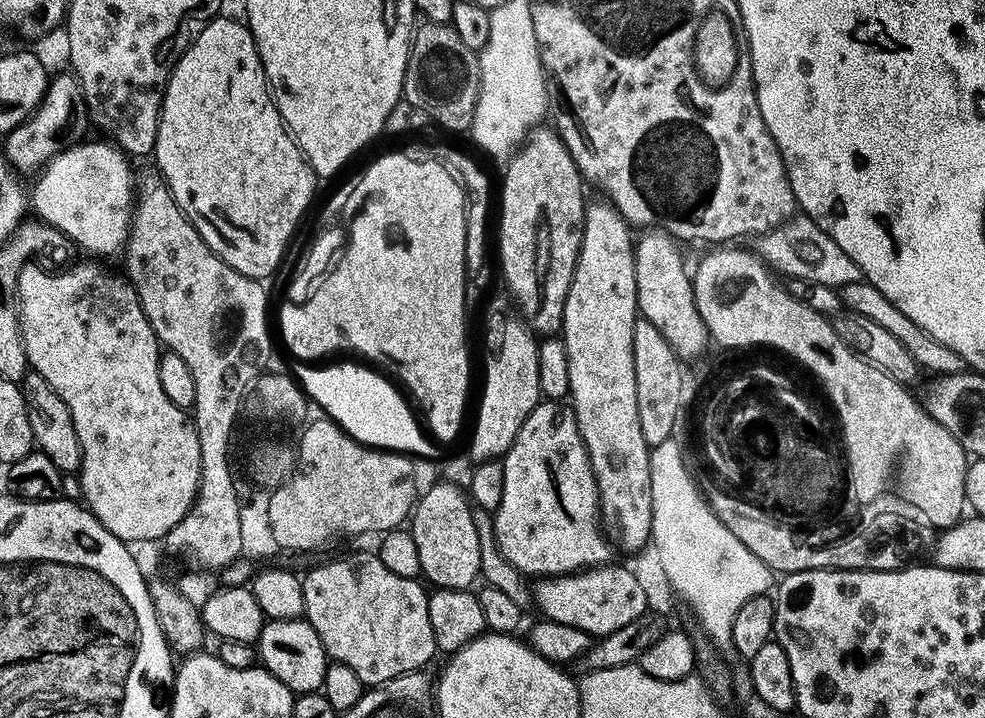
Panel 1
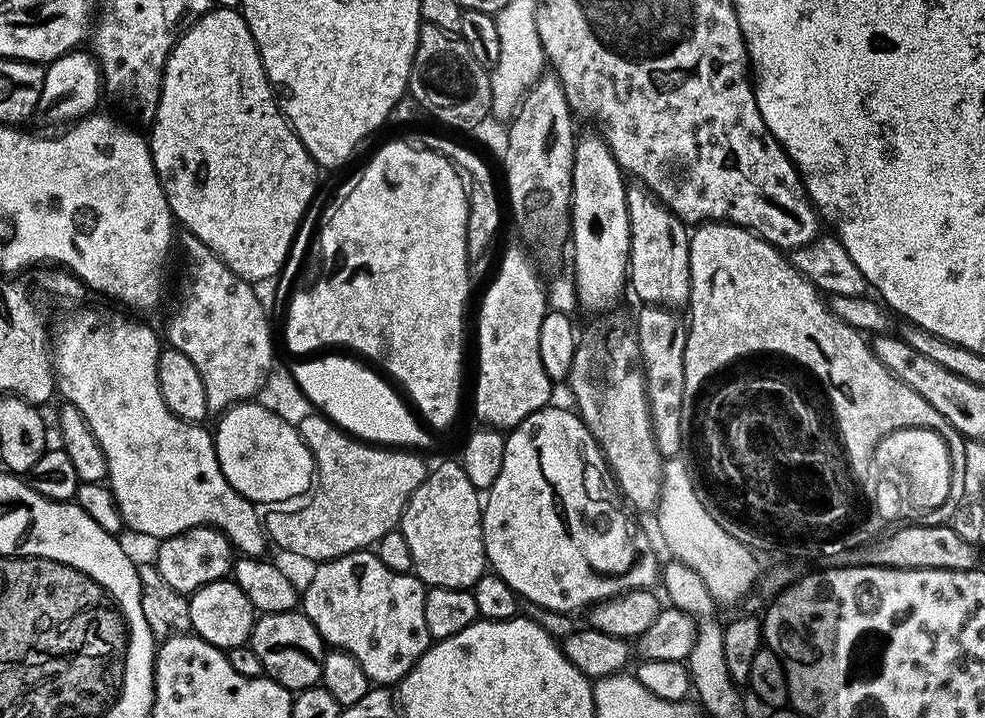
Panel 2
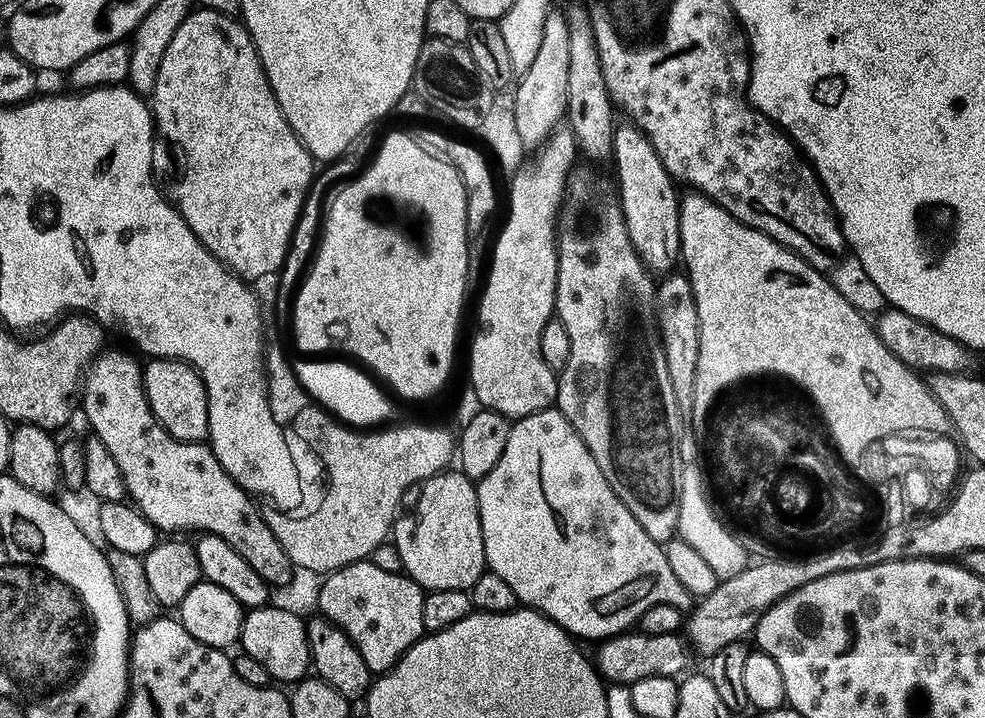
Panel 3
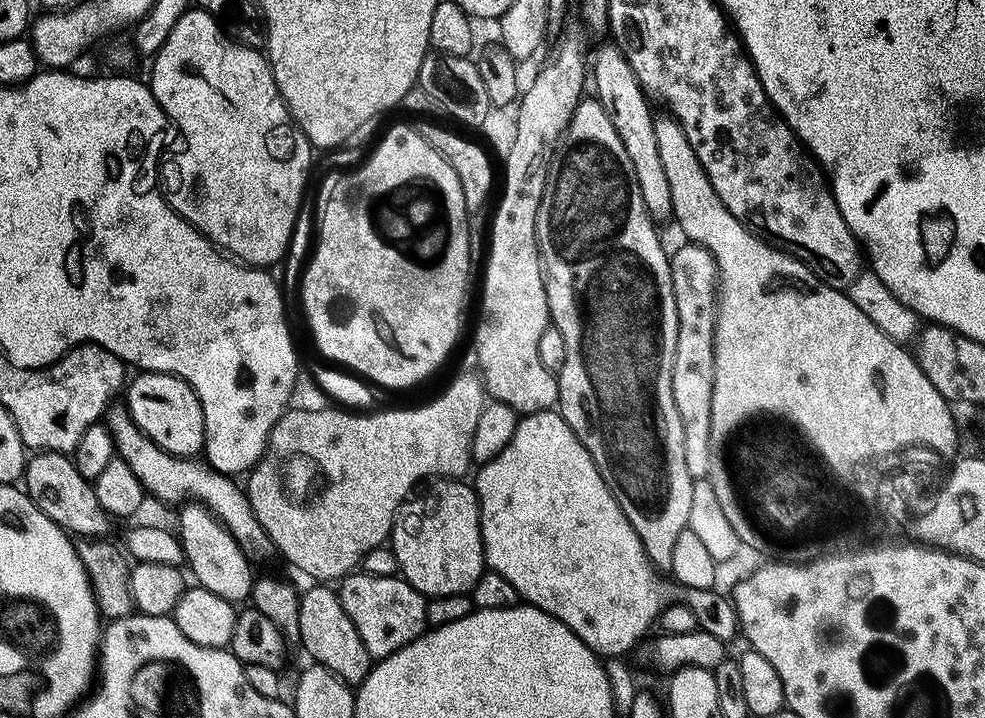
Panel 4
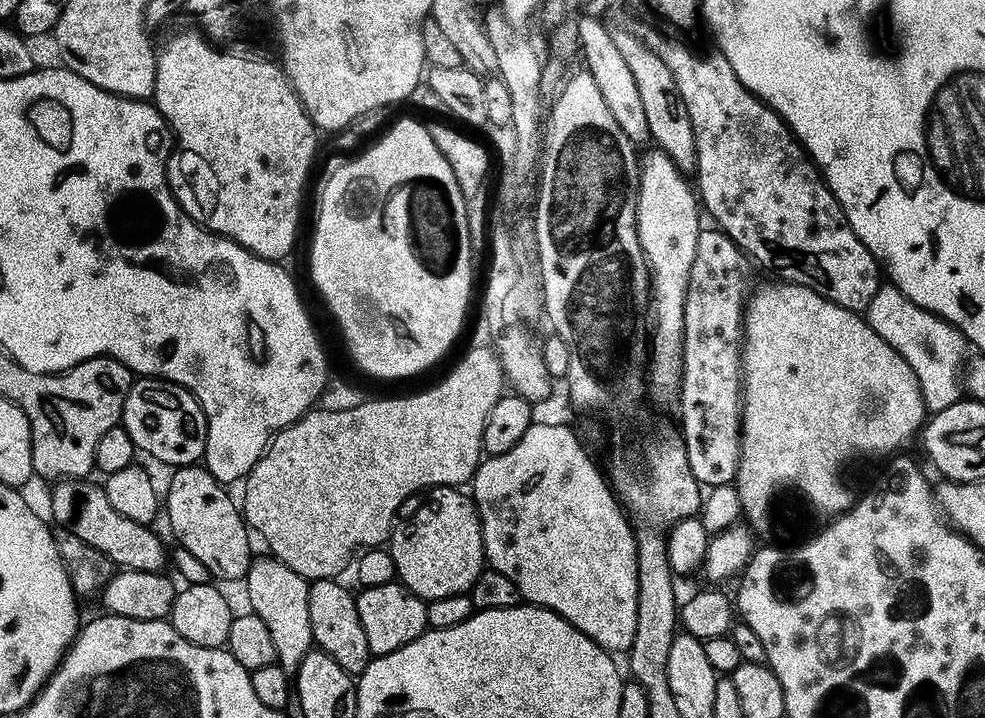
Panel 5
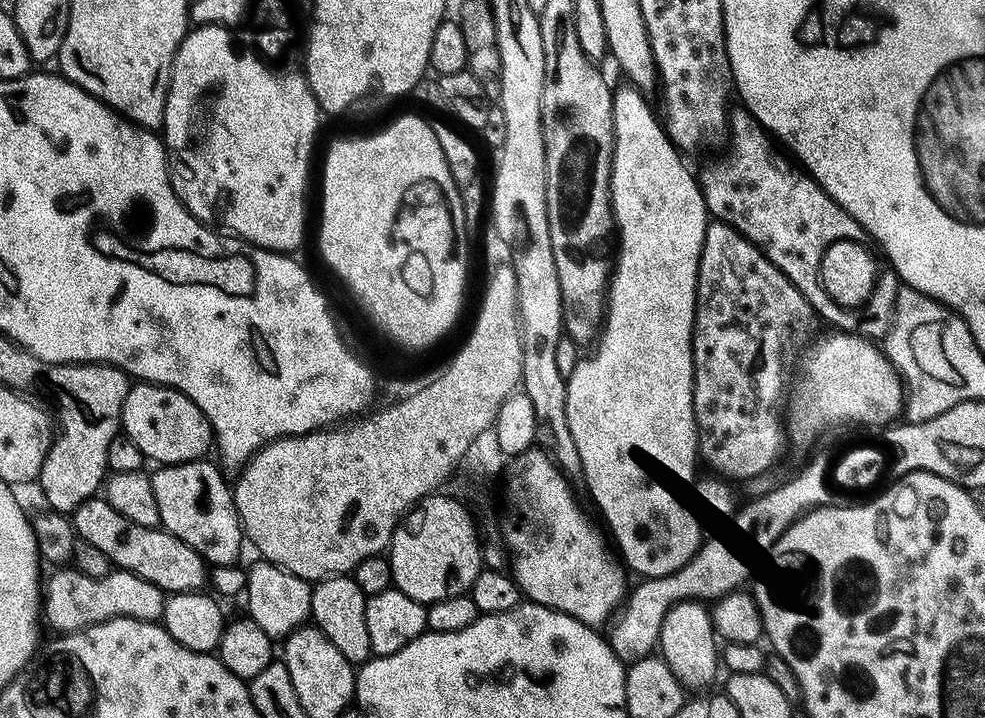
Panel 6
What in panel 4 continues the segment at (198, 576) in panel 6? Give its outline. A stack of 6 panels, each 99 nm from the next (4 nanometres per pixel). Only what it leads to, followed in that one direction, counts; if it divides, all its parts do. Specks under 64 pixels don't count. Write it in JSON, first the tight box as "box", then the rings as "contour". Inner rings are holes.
{"box":[22,452,110,538],"contour":[[[63,452],[29,455],[24,465],[22,484],[29,498],[40,507],[42,514],[46,514],[65,532],[80,538],[104,538],[109,535],[110,517],[102,510],[95,487],[86,478],[82,478],[82,474],[78,474],[71,455]]]}

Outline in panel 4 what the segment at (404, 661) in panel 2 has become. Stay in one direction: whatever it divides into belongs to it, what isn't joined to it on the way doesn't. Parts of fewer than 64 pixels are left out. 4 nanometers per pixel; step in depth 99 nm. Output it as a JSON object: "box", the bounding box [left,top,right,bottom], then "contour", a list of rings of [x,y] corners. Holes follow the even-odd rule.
{"box":[338,570,426,661],"contour":[[[356,570],[339,581],[338,591],[342,610],[350,614],[350,622],[354,622],[354,630],[362,634],[362,642],[366,642],[366,650],[372,655],[373,661],[385,660],[426,631],[426,598],[399,575],[375,576]]]}

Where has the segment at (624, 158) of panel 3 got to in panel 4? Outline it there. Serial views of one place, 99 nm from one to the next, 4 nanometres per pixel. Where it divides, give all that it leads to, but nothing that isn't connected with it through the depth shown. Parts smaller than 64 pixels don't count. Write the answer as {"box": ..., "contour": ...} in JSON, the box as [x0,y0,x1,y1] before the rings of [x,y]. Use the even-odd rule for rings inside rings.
{"box":[594,43,672,221],"contour":[[[615,43],[600,47],[594,58],[594,92],[601,106],[610,117],[626,154],[634,167],[635,178],[638,179],[638,188],[642,192],[643,204],[653,221],[669,219],[672,216],[670,202],[670,186],[667,185],[666,172],[662,167],[662,158],[658,155],[657,135],[654,132],[654,112],[651,112],[651,103],[644,94],[644,89],[637,82],[637,76],[626,62],[619,47]]]}

